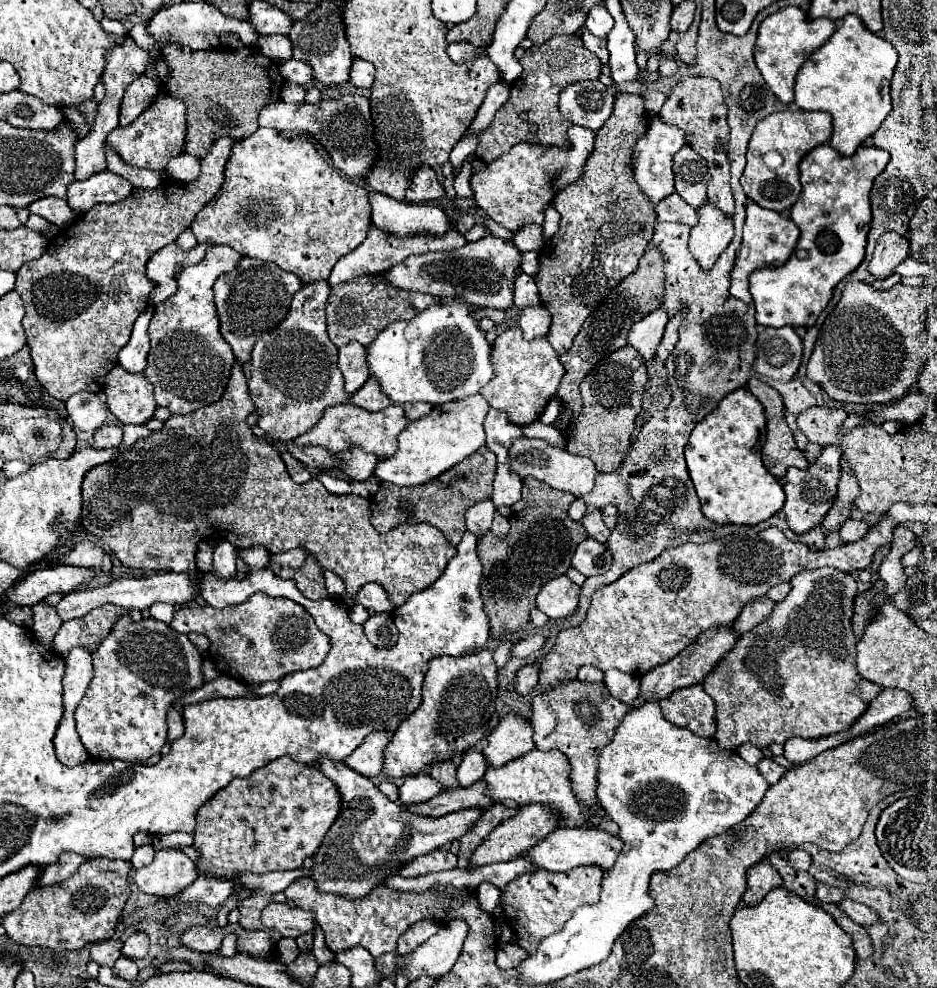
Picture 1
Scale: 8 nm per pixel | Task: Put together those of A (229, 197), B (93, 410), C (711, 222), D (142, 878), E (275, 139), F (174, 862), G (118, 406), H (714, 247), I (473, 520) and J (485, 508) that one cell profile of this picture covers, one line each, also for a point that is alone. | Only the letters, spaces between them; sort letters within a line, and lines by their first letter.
A E
B
C H
D F
G
I J

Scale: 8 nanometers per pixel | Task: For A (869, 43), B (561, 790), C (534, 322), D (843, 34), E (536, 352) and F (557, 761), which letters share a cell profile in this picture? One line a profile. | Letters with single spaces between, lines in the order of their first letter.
A D
B F
C
E

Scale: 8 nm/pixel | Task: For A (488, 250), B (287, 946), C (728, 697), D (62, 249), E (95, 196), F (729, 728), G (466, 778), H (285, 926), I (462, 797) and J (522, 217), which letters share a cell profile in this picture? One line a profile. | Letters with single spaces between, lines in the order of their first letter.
A
B
C F
D
E
G
H
I
J

